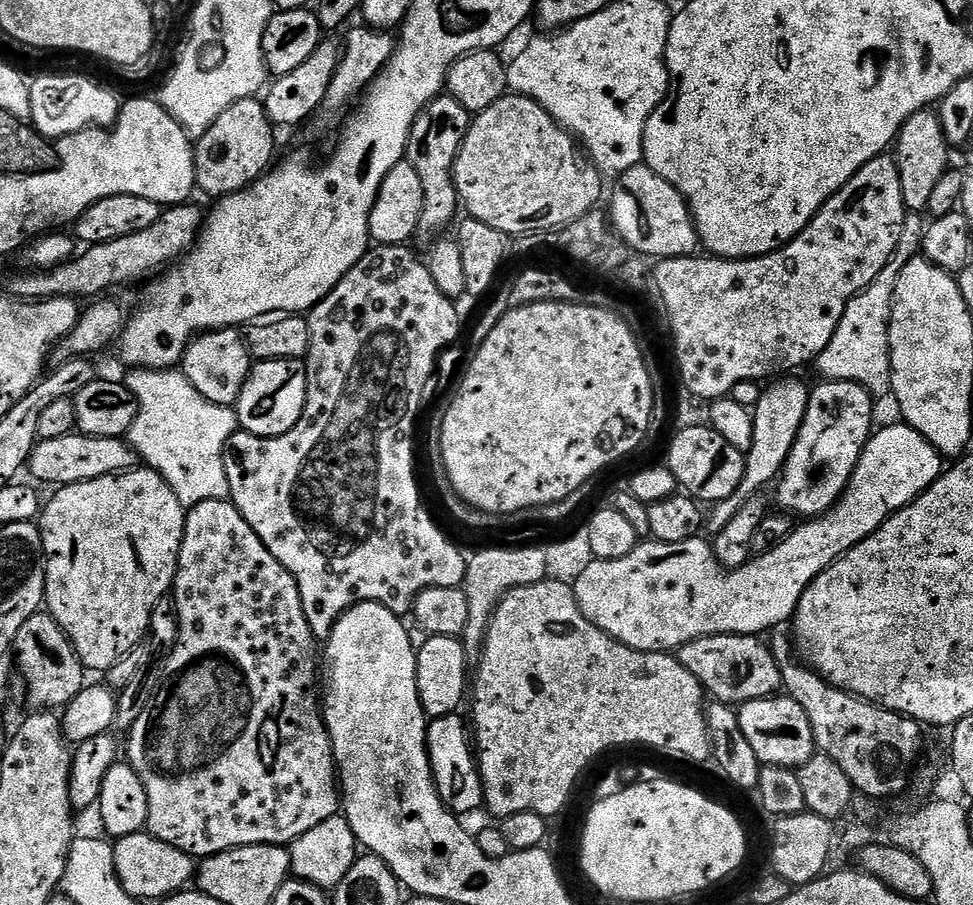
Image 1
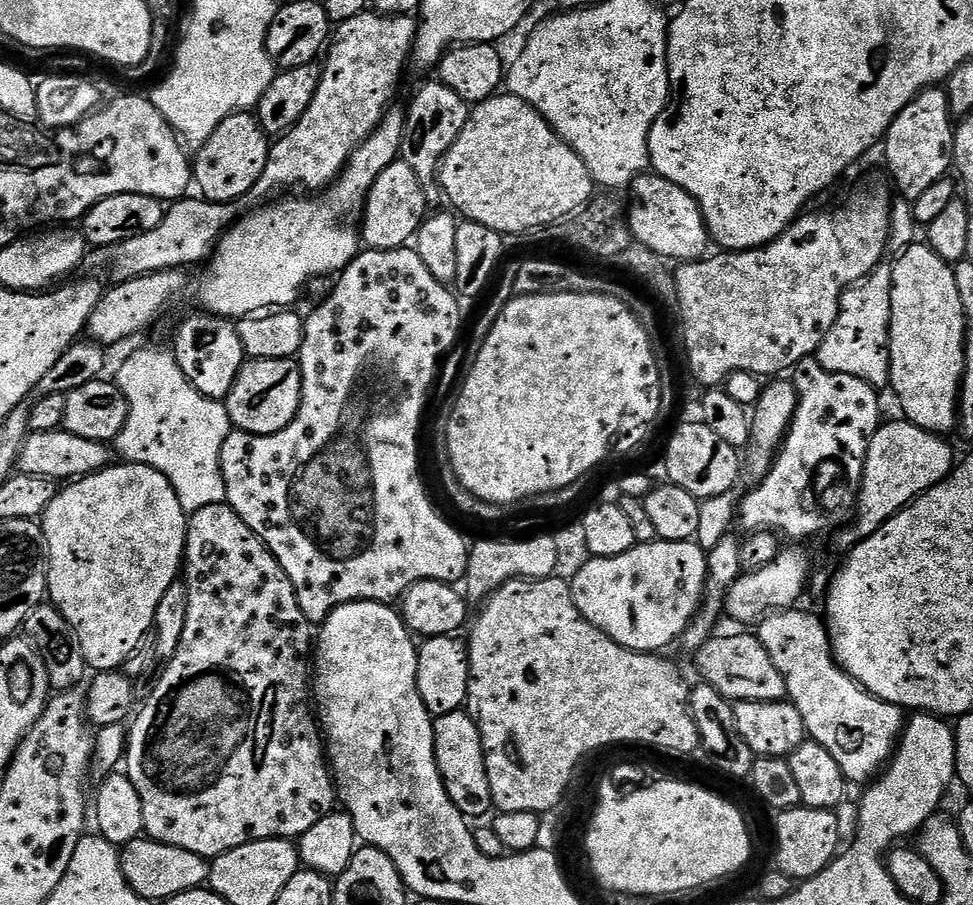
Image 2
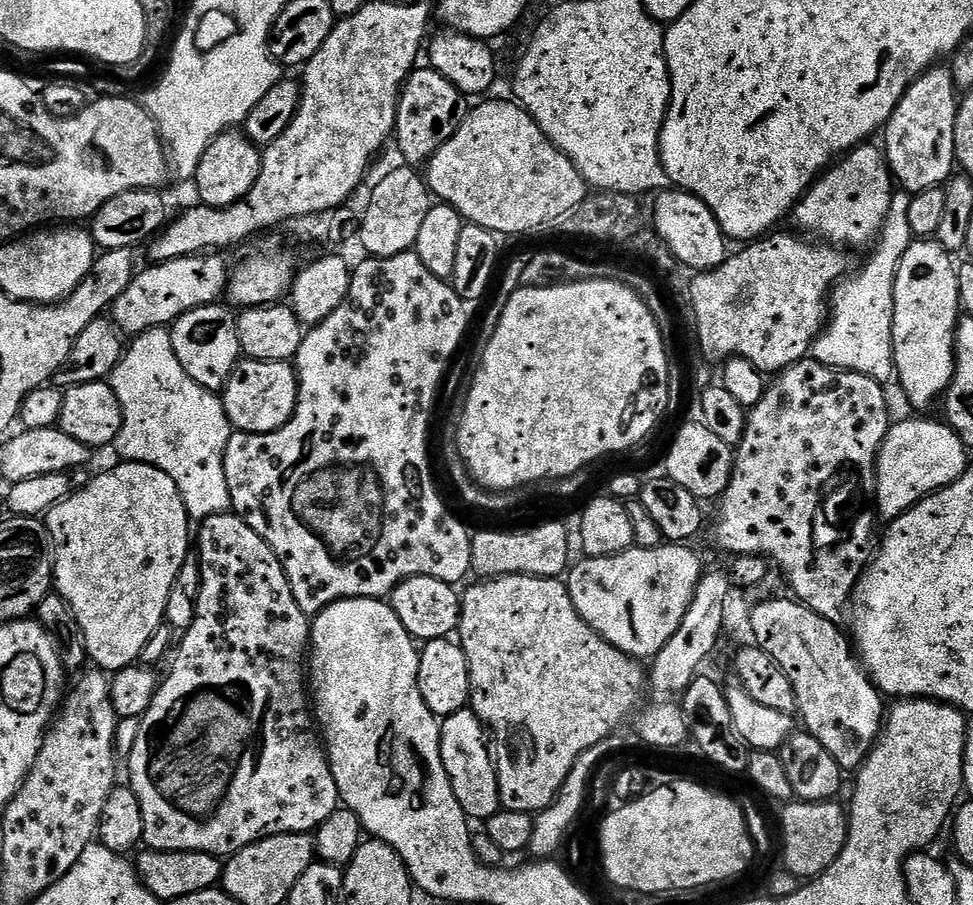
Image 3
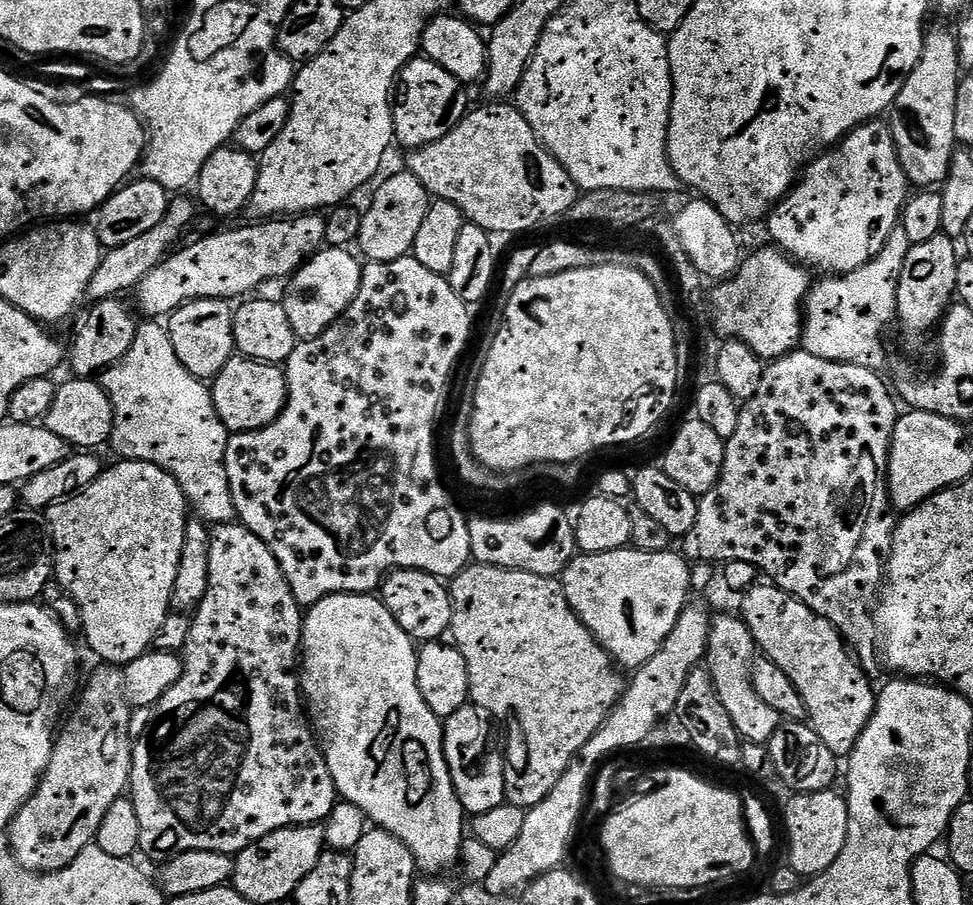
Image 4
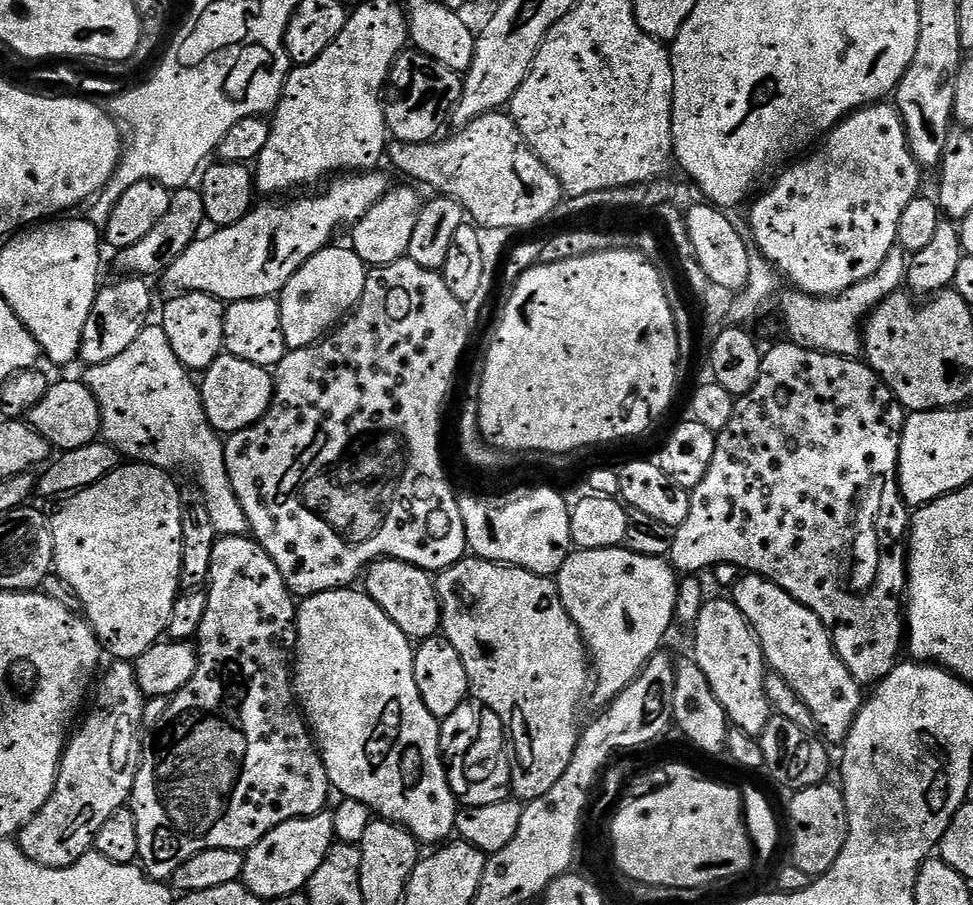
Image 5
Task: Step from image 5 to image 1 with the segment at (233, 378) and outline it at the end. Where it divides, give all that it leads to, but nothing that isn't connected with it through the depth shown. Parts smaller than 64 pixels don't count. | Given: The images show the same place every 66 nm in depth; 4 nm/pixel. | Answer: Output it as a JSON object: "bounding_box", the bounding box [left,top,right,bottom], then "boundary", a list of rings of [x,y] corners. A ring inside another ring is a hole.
{"bounding_box":[234,360,308,436],"boundary":[[[261,360],[253,363],[242,394],[234,405],[239,427],[255,436],[281,436],[302,418],[308,389],[308,365],[304,360]]]}

